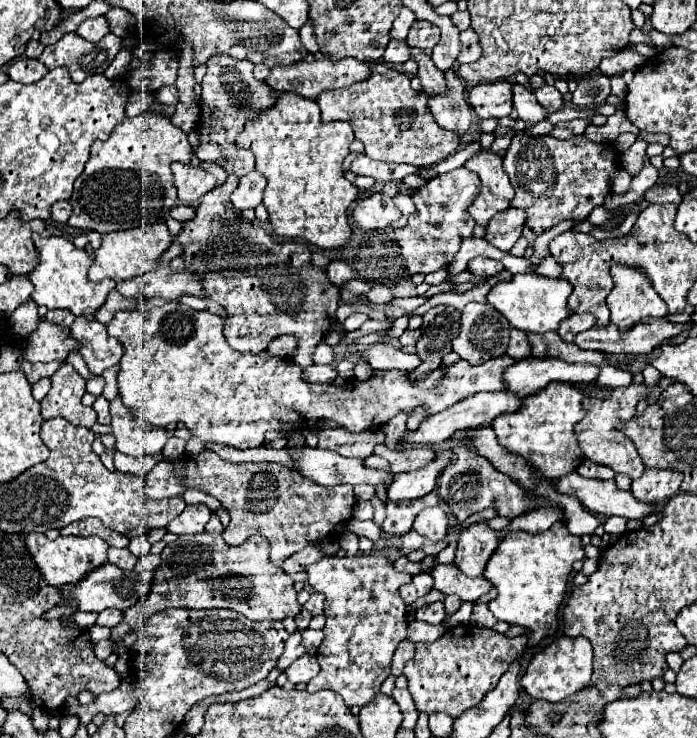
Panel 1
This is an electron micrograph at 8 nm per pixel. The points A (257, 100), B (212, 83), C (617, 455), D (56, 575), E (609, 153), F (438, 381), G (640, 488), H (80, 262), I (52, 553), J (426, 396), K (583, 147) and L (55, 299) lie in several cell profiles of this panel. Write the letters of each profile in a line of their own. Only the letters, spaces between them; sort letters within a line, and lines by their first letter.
A B
C
D I
E K
F J
G
H L

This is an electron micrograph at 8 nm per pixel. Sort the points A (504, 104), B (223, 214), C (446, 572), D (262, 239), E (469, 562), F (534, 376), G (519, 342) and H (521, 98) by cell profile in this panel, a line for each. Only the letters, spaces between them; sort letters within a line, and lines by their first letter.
A
B D
C
E
F
G
H

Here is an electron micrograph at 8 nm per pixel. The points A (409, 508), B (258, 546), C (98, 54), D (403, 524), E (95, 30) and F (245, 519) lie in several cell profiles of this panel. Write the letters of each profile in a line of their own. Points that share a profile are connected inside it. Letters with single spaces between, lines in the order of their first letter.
A D
B
C
E
F

